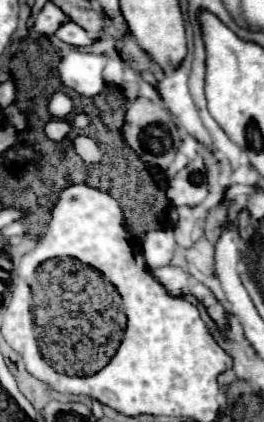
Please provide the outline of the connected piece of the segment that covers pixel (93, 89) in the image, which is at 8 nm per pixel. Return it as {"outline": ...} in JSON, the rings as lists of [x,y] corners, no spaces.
{"outline":[[[70,50],[62,54],[58,72],[64,86],[76,90],[82,96],[96,96],[104,88],[104,80],[102,80],[104,64],[106,64],[106,56]]]}

